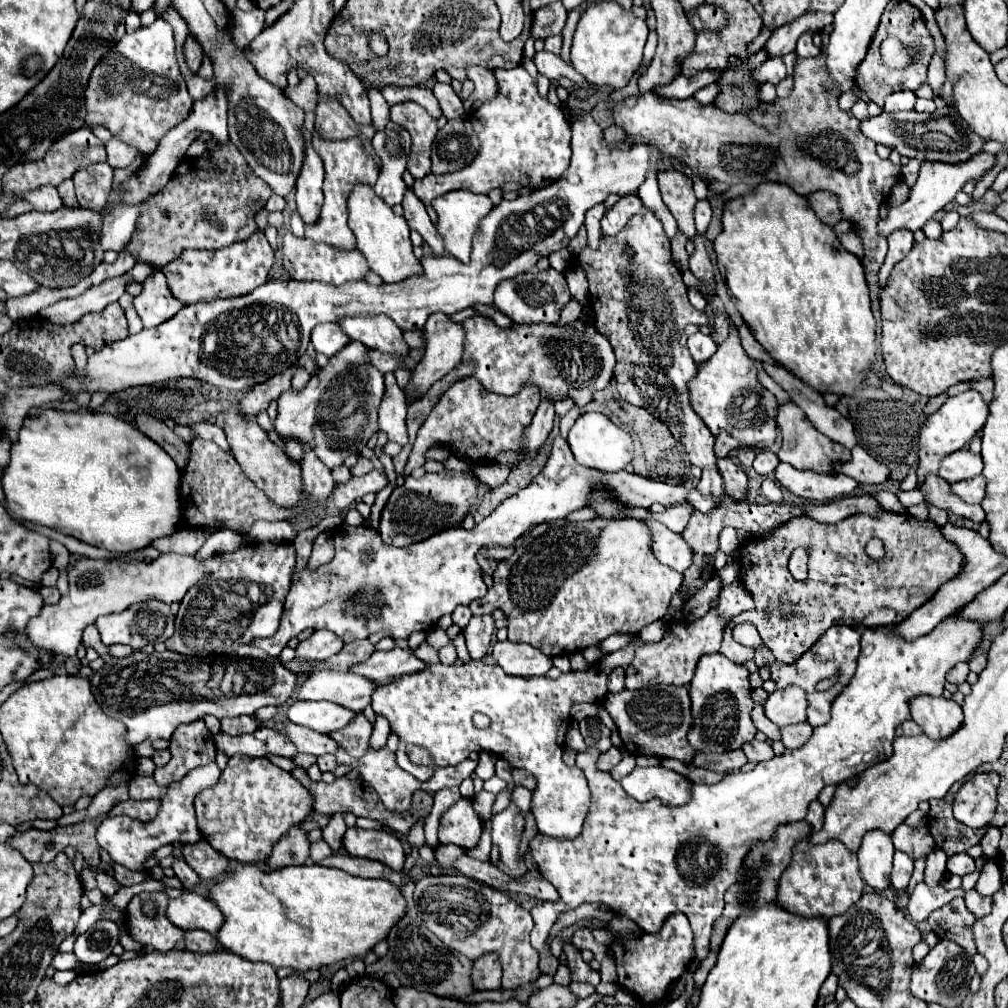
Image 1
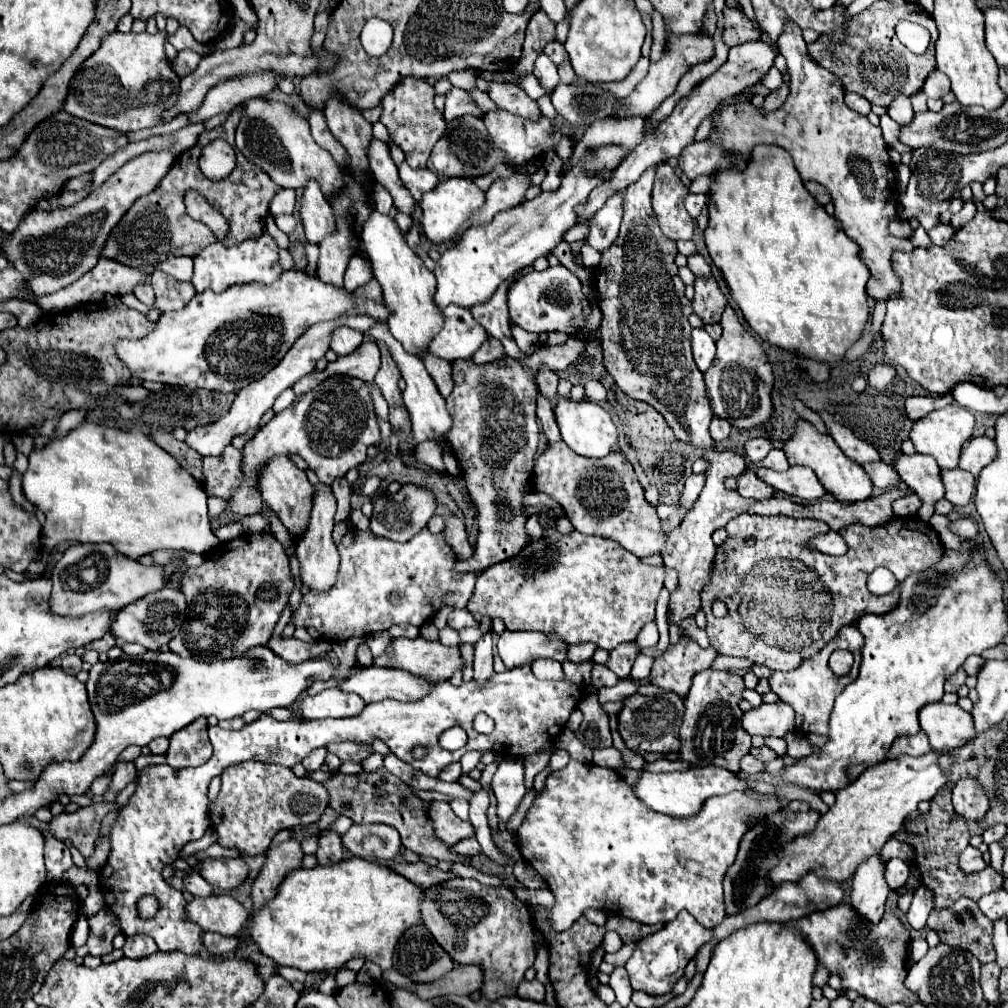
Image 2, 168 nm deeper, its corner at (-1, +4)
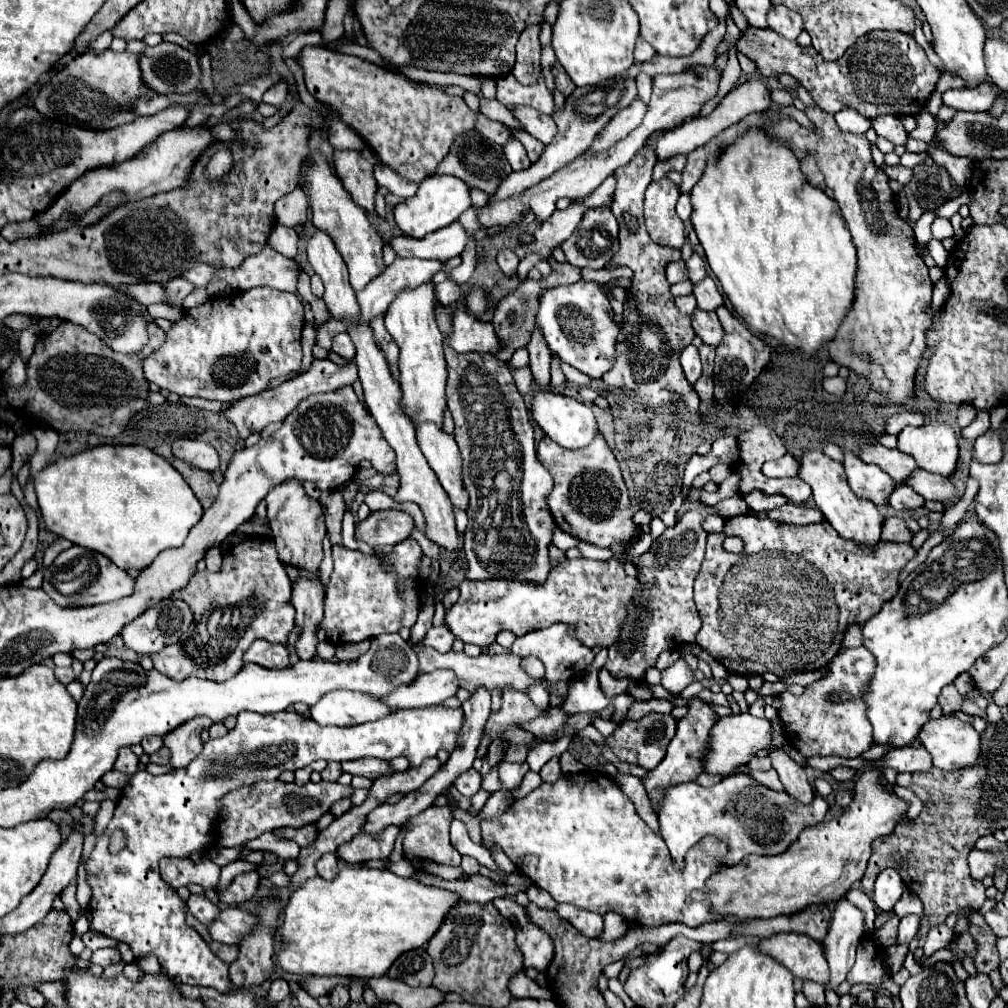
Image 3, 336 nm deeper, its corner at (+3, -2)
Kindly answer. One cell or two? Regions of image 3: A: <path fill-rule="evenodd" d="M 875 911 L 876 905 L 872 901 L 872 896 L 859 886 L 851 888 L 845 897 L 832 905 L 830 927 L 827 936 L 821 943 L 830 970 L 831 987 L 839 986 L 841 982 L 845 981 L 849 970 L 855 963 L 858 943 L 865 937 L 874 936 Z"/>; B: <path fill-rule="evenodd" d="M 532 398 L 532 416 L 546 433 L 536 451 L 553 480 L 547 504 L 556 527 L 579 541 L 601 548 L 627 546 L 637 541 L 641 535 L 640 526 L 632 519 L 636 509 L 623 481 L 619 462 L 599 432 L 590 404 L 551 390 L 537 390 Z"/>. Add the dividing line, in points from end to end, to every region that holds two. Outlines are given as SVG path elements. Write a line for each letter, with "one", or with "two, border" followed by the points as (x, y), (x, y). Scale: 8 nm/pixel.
A: two, border (845, 898), (848, 898), (864, 914), (865, 930), (863, 934), (865, 936)
B: two, border (599, 432), (587, 446), (575, 450), (565, 448), (548, 435), (546, 436)

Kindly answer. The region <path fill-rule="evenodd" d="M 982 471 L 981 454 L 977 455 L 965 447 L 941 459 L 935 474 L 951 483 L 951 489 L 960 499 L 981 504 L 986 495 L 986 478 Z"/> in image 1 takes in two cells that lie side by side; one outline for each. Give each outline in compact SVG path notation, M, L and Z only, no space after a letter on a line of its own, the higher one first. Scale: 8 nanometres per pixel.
M967 447L950 453L939 461L938 477L948 483L967 481L982 474L983 460L981 454L971 452Z
M983 474L967 481L951 484L954 494L968 503L981 504L986 495L986 478Z

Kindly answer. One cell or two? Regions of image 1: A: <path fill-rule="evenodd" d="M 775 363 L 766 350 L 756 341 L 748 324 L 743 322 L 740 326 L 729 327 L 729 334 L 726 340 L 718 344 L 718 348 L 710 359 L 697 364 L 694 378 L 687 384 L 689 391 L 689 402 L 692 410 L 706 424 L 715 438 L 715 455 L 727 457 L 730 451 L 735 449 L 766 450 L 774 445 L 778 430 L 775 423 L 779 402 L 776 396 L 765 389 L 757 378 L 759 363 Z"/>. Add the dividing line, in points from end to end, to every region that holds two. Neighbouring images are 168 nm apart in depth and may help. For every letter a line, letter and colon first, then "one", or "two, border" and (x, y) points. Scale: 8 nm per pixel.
A: two, border (737, 326), (736, 330), (741, 347), (758, 364)

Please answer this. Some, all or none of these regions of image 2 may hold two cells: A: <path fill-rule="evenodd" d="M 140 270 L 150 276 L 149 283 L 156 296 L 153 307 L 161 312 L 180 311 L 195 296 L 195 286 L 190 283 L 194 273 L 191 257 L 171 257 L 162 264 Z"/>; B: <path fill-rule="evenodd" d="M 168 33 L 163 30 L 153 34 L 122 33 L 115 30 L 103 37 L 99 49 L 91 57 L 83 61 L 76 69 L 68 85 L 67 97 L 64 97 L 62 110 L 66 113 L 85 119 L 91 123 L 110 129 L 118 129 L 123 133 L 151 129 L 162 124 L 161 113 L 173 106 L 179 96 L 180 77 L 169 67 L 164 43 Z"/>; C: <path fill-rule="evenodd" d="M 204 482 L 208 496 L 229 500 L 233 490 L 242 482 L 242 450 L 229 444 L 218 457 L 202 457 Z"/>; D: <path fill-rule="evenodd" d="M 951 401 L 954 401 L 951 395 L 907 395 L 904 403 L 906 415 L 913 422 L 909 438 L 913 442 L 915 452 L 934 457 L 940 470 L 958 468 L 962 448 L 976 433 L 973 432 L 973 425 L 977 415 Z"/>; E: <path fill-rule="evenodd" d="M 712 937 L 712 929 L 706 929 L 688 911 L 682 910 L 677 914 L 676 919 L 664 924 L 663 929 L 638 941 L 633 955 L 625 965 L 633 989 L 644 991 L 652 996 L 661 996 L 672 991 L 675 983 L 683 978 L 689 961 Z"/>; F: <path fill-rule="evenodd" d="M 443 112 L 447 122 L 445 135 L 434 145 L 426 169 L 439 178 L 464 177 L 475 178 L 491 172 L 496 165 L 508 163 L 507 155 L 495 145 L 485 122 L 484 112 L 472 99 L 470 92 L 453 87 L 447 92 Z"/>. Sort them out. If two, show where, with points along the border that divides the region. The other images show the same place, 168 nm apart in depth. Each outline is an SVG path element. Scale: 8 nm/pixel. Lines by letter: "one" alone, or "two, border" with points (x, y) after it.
A: two, border (149, 275), (155, 270), (162, 270), (176, 279), (189, 282)
B: one
C: one
D: two, border (950, 403), (931, 410), (925, 416), (913, 422)
E: one
F: two, border (482, 118), (463, 115), (447, 122)

